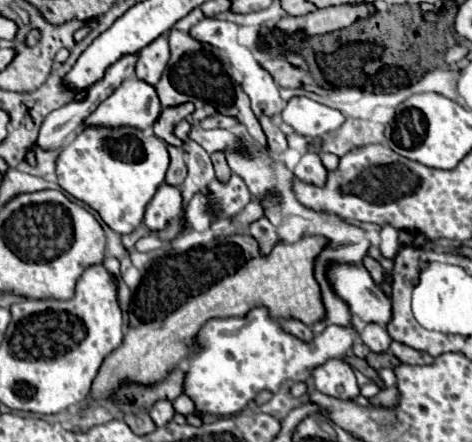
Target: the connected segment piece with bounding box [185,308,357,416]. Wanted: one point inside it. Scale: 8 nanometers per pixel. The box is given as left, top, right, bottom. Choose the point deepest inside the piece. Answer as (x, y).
(241, 356)

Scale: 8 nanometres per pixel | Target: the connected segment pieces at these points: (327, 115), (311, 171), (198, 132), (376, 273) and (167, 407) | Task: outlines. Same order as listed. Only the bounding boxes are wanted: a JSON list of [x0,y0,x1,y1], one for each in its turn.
[[281,96,345,138],[293,152,327,184],[189,124,237,154],[363,256,383,284],[149,400,175,426]]

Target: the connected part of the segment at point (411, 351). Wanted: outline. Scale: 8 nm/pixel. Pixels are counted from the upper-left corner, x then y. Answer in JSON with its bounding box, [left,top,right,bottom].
[389,342,433,364]

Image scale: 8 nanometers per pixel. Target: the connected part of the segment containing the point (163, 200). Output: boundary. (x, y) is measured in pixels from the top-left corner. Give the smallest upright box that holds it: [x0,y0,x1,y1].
[145,184,183,230]

